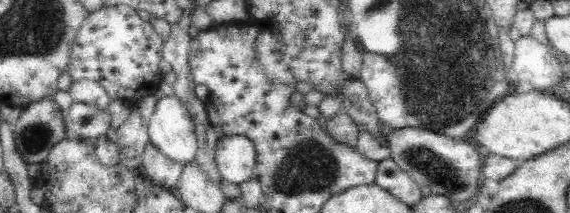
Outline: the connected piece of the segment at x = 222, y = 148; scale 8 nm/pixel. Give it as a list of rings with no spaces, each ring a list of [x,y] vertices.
[[[224,135],[216,143],[214,160],[222,180],[239,185],[257,176],[256,148],[244,135]]]

